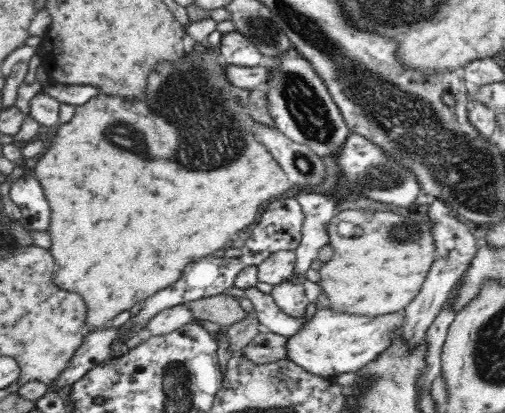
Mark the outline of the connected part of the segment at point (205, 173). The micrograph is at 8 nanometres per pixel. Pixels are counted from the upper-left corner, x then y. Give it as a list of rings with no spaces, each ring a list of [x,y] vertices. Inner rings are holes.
[[[194,43],[186,47],[186,53],[182,61],[178,63],[162,63],[158,65],[150,77],[145,96],[139,100],[124,100],[118,96],[106,96],[98,93],[86,103],[76,106],[75,114],[68,123],[58,127],[52,145],[37,160],[34,168],[34,177],[40,182],[44,190],[44,196],[50,206],[50,253],[56,262],[56,271],[53,282],[60,290],[80,294],[86,304],[84,324],[88,333],[96,330],[105,330],[110,322],[119,314],[129,311],[140,301],[147,300],[155,293],[166,288],[171,288],[182,278],[182,273],[198,259],[212,256],[218,249],[226,245],[228,239],[235,239],[246,234],[260,217],[260,209],[266,201],[278,197],[292,184],[284,170],[268,155],[268,150],[260,145],[252,133],[252,113],[246,113],[248,107],[242,107],[237,99],[230,95],[232,84],[225,77],[225,69],[216,61],[214,50],[205,47],[204,43]]]

